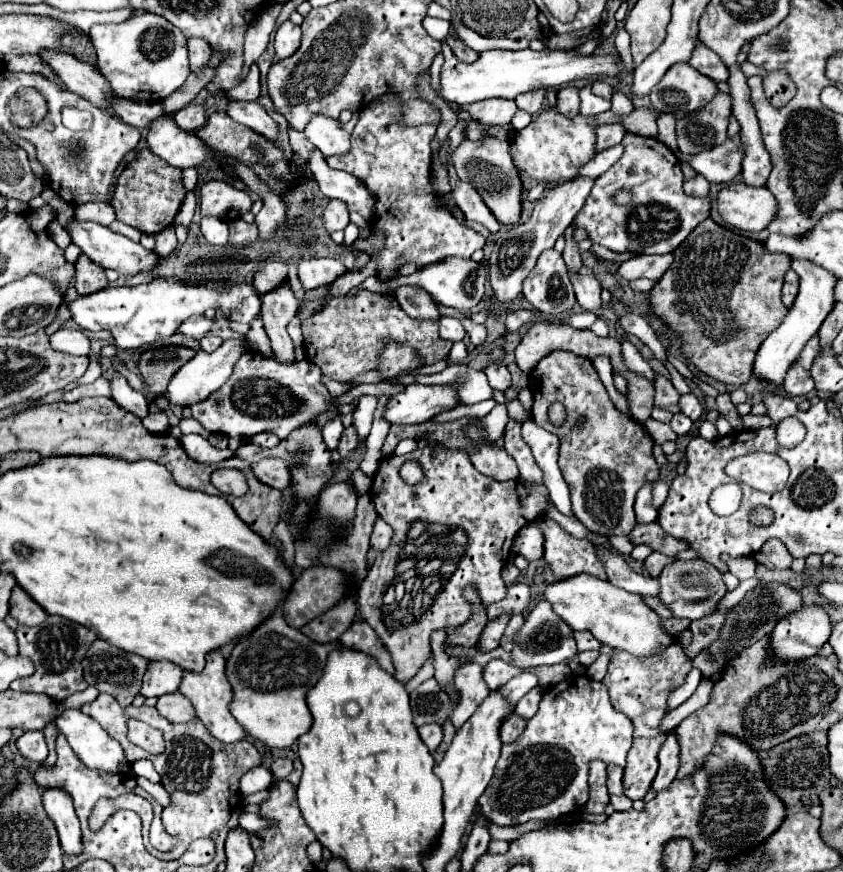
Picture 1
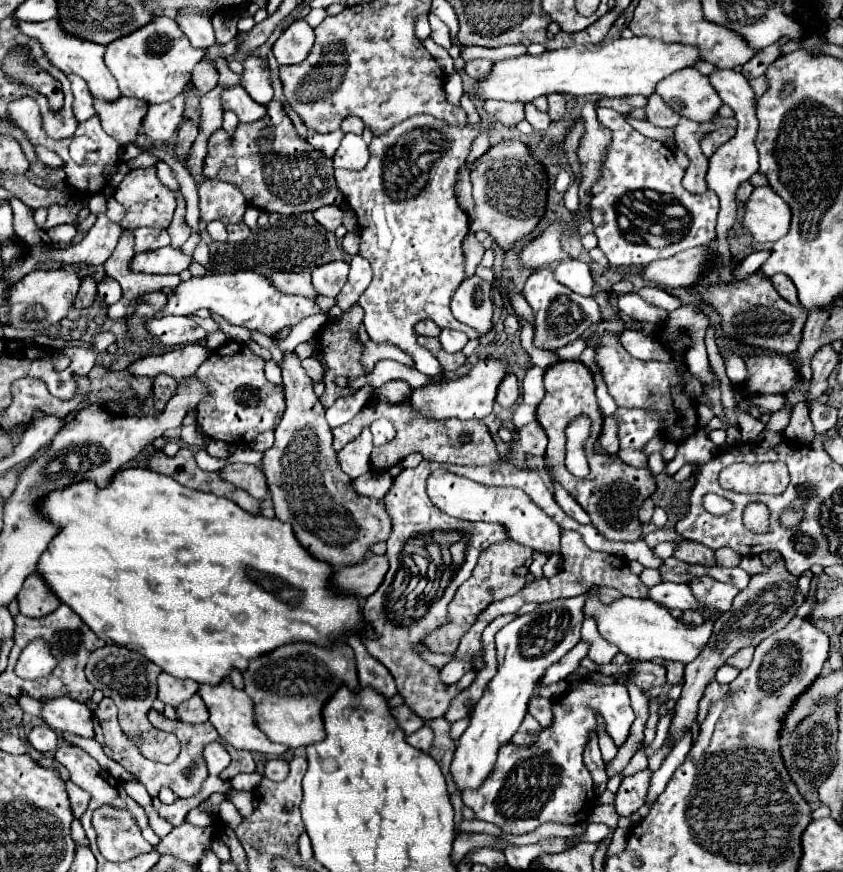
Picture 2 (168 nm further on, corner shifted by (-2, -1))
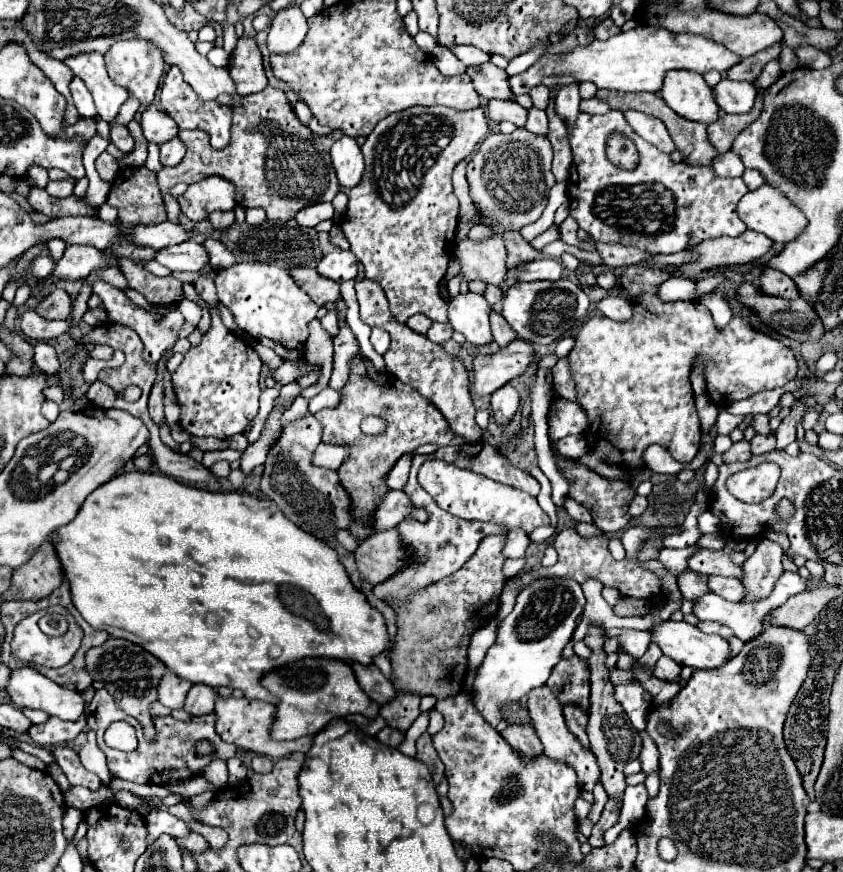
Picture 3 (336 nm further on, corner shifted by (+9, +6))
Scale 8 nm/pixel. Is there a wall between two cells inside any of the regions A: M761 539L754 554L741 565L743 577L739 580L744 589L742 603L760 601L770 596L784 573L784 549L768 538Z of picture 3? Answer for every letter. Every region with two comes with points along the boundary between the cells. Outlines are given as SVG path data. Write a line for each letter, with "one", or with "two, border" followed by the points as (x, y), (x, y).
A: one

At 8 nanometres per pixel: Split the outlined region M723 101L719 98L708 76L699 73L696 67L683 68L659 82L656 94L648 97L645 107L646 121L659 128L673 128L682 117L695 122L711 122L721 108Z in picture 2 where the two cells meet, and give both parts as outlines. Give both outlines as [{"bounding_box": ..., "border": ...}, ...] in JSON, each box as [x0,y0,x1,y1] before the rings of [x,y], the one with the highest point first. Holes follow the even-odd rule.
[{"bounding_box":[656,67,724,123],"border":[[[696,67],[683,68],[683,70],[678,70],[678,72],[674,72],[670,76],[667,76],[667,78],[661,80],[658,87],[656,87],[656,94],[658,94],[673,111],[677,112],[679,116],[700,123],[711,122],[715,114],[719,112],[722,104],[724,104],[719,98],[715,88],[711,85],[709,77],[699,73]]]},{"bounding_box":[645,95,682,128],"border":[[[651,95],[648,97],[648,104],[645,107],[646,121],[659,128],[673,128],[679,123],[682,116],[665,103],[664,100],[658,95]]]}]

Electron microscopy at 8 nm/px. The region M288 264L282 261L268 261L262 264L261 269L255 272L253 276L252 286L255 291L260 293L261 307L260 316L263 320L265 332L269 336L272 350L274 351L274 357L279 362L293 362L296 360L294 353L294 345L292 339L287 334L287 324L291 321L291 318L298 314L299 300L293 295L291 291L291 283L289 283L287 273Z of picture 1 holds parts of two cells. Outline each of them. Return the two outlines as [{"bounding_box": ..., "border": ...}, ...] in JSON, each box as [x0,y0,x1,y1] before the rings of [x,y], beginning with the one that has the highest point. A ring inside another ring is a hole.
[{"bounding_box":[252,261,288,294],"border":[[[268,261],[262,264],[261,269],[255,272],[253,276],[252,286],[260,294],[266,291],[272,291],[277,284],[281,284],[288,280],[288,264],[282,261]]]},{"bounding_box":[260,280,300,362],"border":[[[285,280],[277,284],[272,291],[260,294],[260,297],[260,316],[269,336],[274,357],[279,362],[295,361],[294,345],[286,327],[291,318],[298,314],[300,301],[293,295],[291,283]]]}]

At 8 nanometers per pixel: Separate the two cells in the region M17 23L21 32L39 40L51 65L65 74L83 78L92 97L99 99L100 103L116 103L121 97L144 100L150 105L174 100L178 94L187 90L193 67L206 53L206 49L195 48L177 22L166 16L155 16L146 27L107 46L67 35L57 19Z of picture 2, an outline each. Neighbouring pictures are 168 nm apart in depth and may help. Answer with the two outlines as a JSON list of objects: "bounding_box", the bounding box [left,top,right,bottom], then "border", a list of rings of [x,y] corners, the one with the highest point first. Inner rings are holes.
[{"bounding_box":[104,16,205,105],"border":[[[155,16],[146,27],[107,44],[104,60],[117,80],[122,97],[156,105],[174,100],[178,94],[187,90],[192,69],[205,56],[205,50],[195,48],[174,19]]]},{"bounding_box":[17,19,122,103],"border":[[[57,19],[46,20],[45,22],[18,21],[17,23],[21,32],[39,40],[51,65],[55,65],[56,68],[59,68],[65,74],[72,74],[83,78],[87,82],[89,91],[91,91],[94,99],[99,99],[100,103],[116,103],[116,100],[122,97],[117,80],[115,80],[115,77],[113,77],[113,74],[105,65],[104,55],[106,46],[67,35],[67,32],[61,29]]]}]

